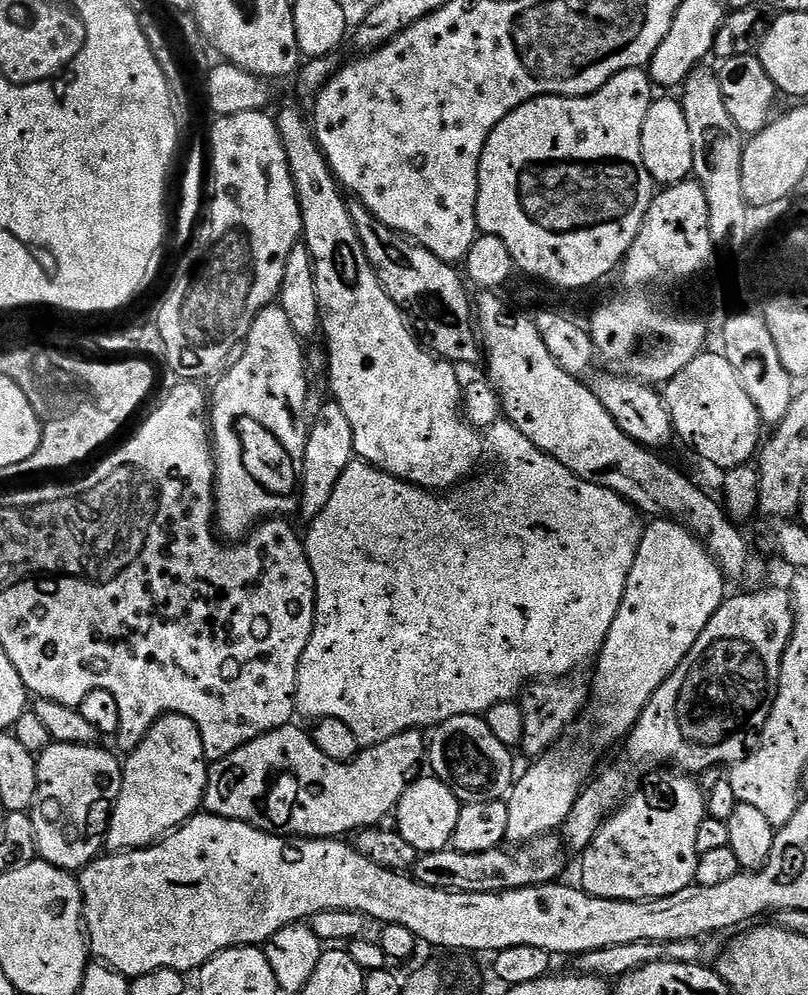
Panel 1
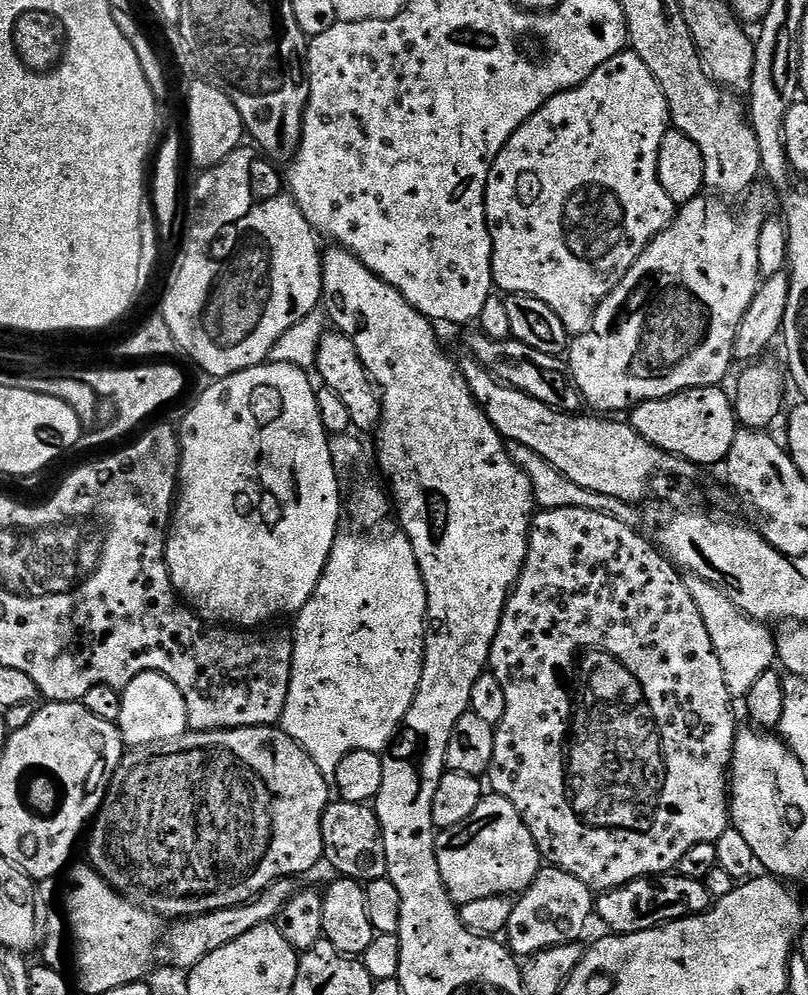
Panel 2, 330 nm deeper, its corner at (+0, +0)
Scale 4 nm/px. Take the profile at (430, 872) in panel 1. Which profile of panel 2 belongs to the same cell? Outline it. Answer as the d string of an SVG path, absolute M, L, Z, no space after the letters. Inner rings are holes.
M292 878L276 880L266 890L262 890L253 900L247 900L245 904L219 908L213 912L207 912L201 916L189 916L175 921L172 929L165 931L156 944L157 965L165 964L168 968L184 968L191 970L206 954L214 954L214 950L222 950L222 946L230 946L234 938L242 938L250 930L254 930L263 924L271 924L276 915L290 902L290 898L298 891L297 881Z

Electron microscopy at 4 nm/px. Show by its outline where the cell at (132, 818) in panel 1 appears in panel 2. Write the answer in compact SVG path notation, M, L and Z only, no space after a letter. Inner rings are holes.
M157 672L138 674L120 692L120 713L115 723L129 749L141 748L159 740L173 740L189 731L186 702L178 686Z

